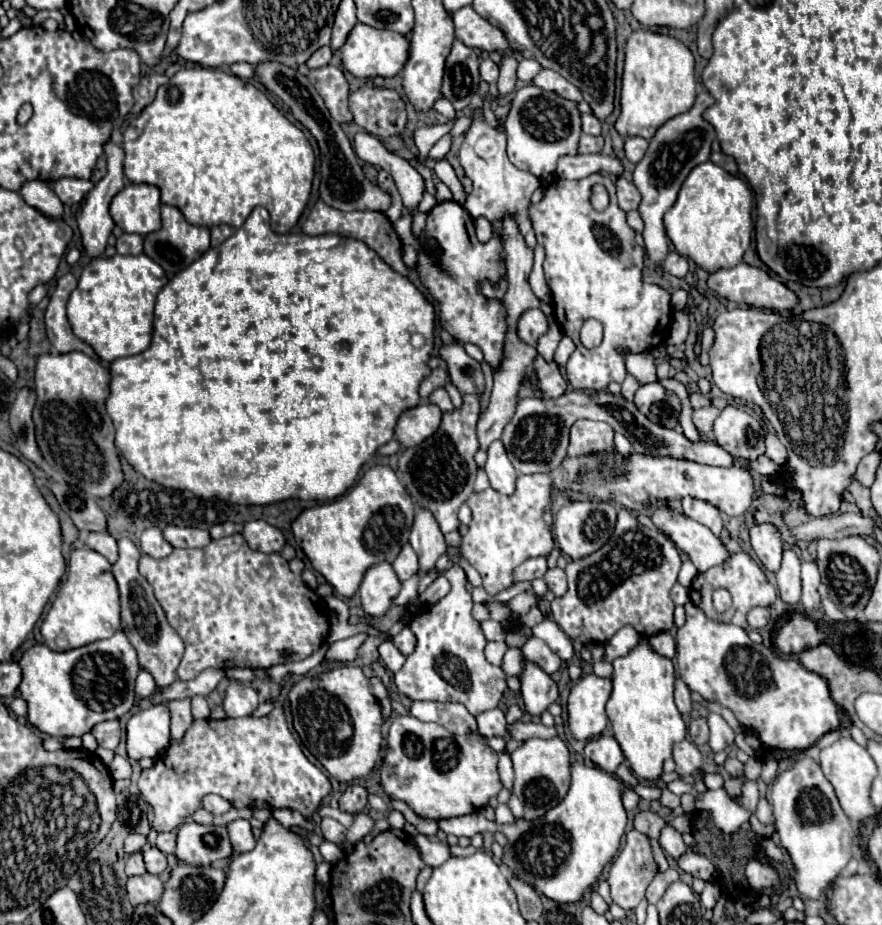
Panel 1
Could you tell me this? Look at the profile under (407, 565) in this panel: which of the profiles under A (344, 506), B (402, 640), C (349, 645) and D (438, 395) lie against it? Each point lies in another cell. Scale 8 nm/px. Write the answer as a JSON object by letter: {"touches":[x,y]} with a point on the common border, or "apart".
{"A":{"touches":[399,551]},"B":"apart","C":"apart","D":"apart"}

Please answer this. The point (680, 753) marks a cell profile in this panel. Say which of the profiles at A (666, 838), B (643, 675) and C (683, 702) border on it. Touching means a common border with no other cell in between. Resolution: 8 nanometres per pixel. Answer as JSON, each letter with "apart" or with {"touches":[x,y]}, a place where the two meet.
{"A":"apart","B":{"touches":[676,743]},"C":"apart"}

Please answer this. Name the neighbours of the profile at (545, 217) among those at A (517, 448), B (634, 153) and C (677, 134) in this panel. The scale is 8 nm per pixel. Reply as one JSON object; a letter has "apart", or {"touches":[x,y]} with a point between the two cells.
{"A":{"touches":[590,389]},"B":"apart","C":{"touches":[643,250]}}

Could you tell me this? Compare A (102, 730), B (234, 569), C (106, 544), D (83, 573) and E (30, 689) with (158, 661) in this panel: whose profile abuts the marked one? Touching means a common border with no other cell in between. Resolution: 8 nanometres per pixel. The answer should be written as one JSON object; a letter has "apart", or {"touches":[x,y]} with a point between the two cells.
{"A":"apart","B":{"touches":[165,614]},"C":{"touches":[117,552]},"D":{"touches":[118,592]},"E":{"touches":[133,647]}}

